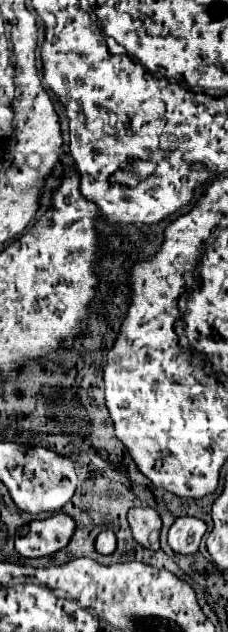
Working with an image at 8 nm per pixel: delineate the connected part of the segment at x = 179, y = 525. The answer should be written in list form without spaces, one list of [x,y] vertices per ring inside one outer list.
[[[189,516],[177,518],[169,528],[169,546],[177,554],[195,554],[199,550],[205,530],[207,526],[199,518],[189,518]]]

